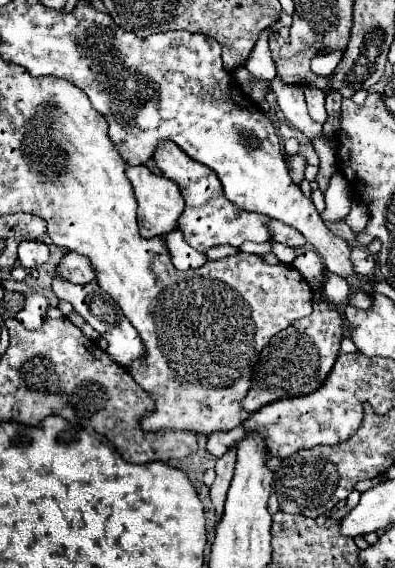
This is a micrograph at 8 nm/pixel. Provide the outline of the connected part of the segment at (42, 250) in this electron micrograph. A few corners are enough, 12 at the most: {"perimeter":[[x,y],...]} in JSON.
{"perimeter":[[22,241],[18,259],[26,269],[48,261],[48,245]]}

